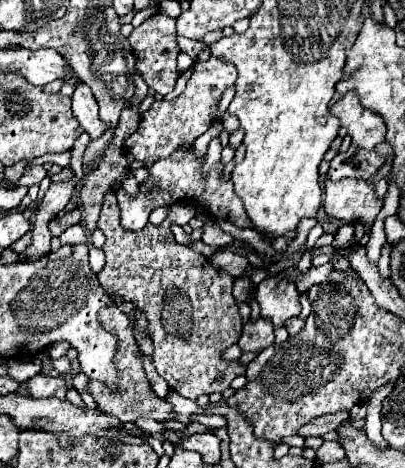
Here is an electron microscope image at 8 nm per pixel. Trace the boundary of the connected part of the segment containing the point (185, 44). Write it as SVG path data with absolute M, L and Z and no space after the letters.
M177 35L177 41L180 49L187 53L194 62L198 62L198 59L200 62L205 62L211 56L209 46L202 41L187 39L180 35Z

